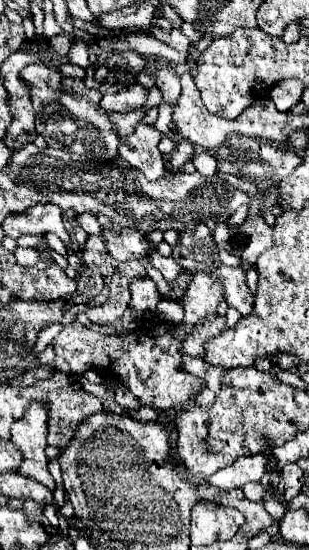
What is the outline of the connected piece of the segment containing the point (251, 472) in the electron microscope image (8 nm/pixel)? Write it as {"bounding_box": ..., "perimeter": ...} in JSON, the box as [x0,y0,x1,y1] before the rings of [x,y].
{"bounding_box":[206,453,266,491],"perimeter":[[[262,453],[250,455],[246,459],[236,459],[234,465],[216,471],[206,479],[206,483],[212,483],[218,489],[230,491],[246,485],[248,481],[258,481],[266,473],[266,457]]]}

